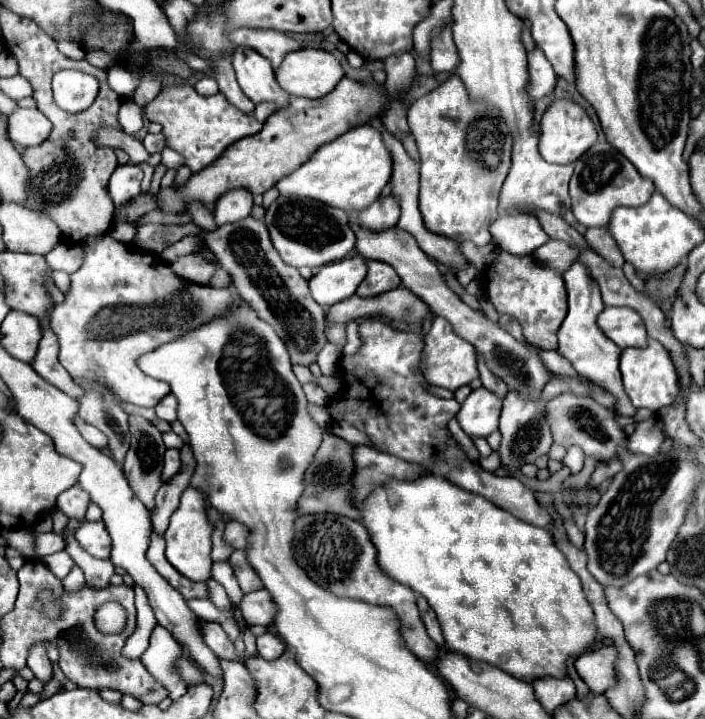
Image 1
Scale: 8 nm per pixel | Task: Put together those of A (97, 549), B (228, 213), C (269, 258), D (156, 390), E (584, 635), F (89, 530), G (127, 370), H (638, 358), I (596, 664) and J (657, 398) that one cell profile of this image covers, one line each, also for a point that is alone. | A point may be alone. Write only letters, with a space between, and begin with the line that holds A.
A F
B
C
D G
E
H J
I

